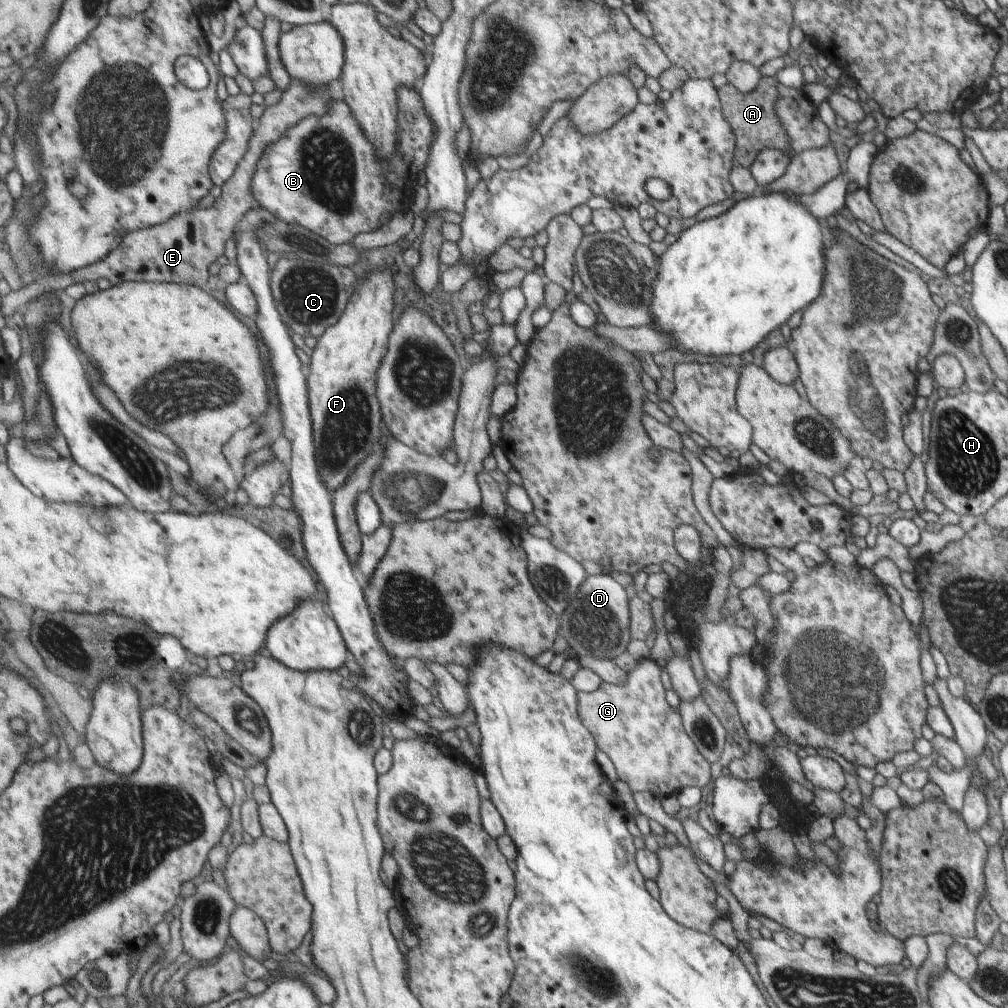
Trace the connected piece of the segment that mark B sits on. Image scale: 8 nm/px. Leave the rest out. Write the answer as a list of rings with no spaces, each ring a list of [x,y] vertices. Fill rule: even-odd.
[[[401,86],[397,92],[397,104],[397,152],[379,160],[375,156],[373,144],[359,130],[353,110],[343,97],[336,95],[327,114],[301,120],[279,142],[267,146],[263,158],[258,162],[253,180],[255,200],[259,200],[259,205],[273,217],[289,224],[299,224],[335,245],[352,242],[357,233],[374,230],[389,223],[394,212],[403,212],[411,206],[409,198],[415,186],[415,176],[423,172],[429,148],[433,144],[433,124],[423,110],[419,93]]]

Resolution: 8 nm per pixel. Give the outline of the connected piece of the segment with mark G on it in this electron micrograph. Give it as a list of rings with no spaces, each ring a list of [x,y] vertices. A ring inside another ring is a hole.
[[[644,659],[641,661],[637,661],[635,664],[635,668],[631,670],[631,672],[627,672],[627,678],[625,678],[625,683],[621,685],[610,684],[602,681],[599,684],[599,687],[591,693],[585,693],[580,691],[578,693],[578,715],[579,720],[582,721],[582,724],[586,726],[586,728],[591,733],[591,736],[595,738],[595,744],[598,744],[599,751],[603,752],[607,758],[613,763],[613,767],[615,767],[615,773],[617,774],[617,779],[621,782],[624,782],[629,786],[629,789],[632,792],[647,792],[649,791],[654,796],[662,797],[662,796],[670,796],[676,794],[679,790],[682,790],[686,787],[697,787],[699,789],[703,788],[711,778],[711,770],[710,764],[705,761],[705,758],[696,750],[696,747],[691,742],[691,738],[685,734],[685,730],[683,730],[683,724],[681,723],[681,716],[679,715],[678,708],[671,708],[669,704],[667,704],[667,700],[665,699],[664,691],[660,680],[661,670],[659,666],[653,660]]]

